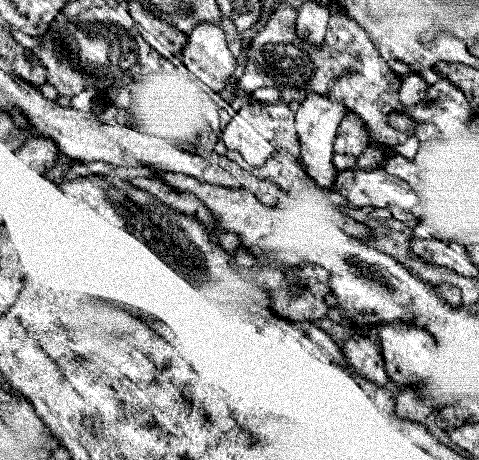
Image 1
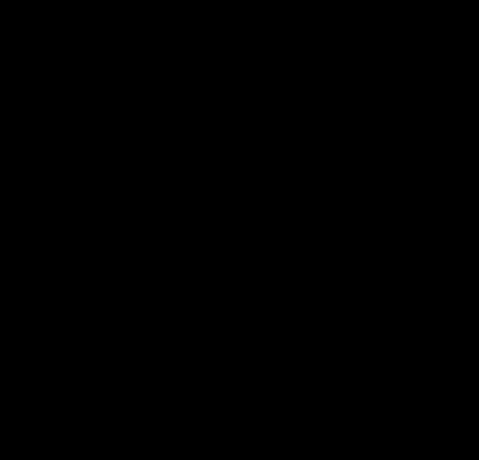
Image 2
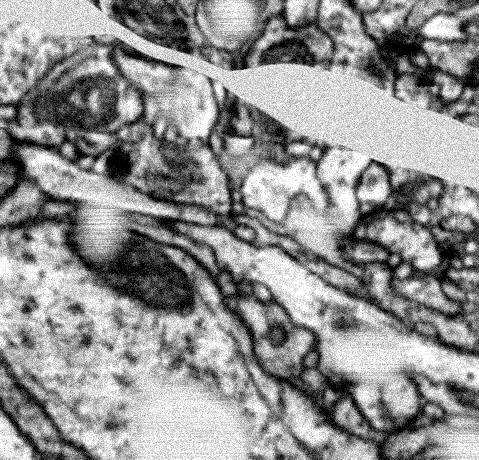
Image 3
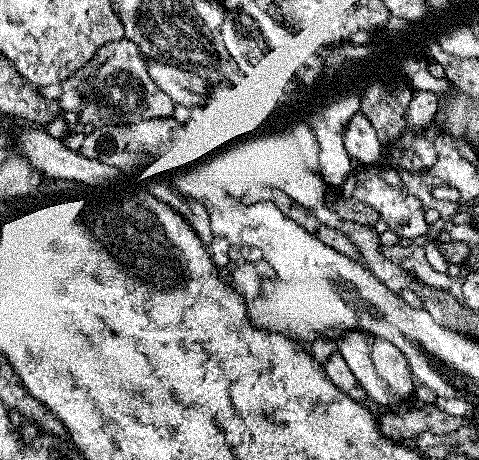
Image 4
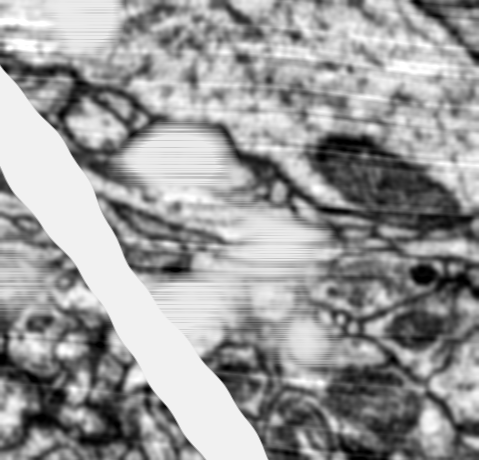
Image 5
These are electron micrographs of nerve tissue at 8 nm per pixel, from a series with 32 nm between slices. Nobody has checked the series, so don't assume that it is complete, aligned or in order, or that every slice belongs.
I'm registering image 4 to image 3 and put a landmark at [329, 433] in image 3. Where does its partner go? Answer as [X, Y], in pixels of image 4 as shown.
[320, 384]

